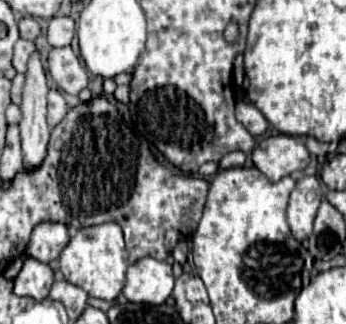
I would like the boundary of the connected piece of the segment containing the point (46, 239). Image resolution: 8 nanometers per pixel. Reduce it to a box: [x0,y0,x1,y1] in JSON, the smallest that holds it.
[25,222,69,262]

